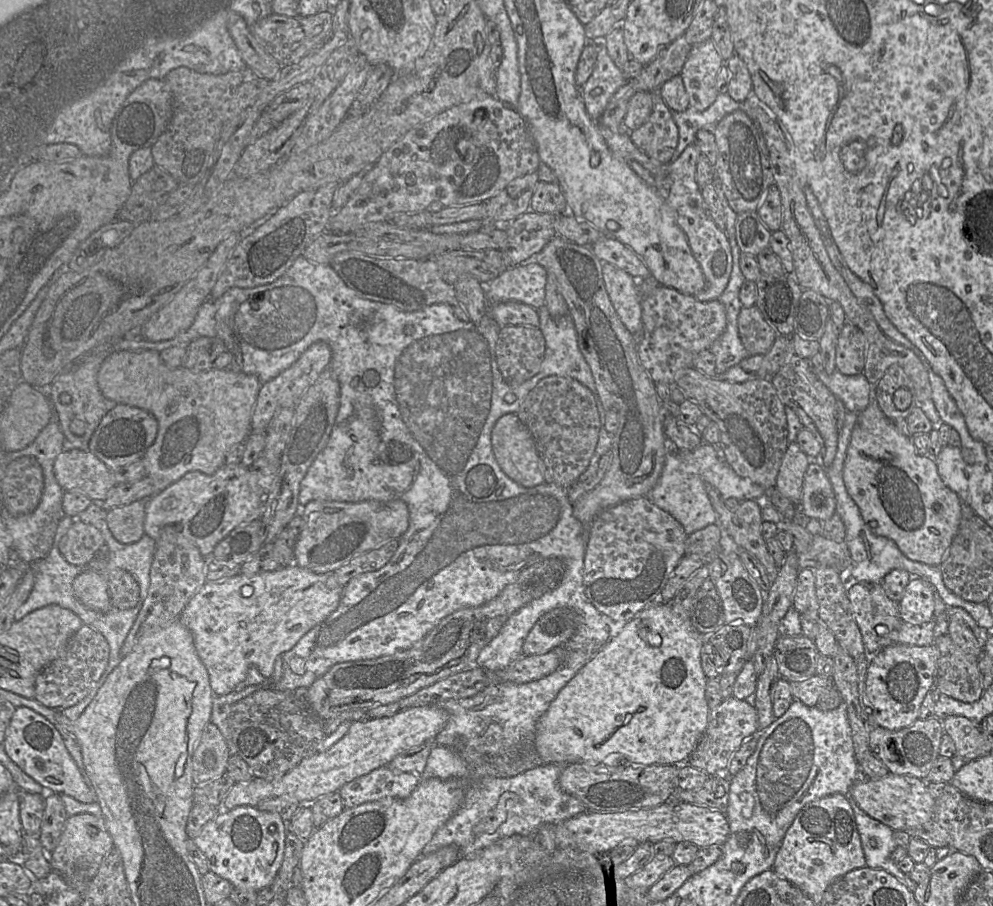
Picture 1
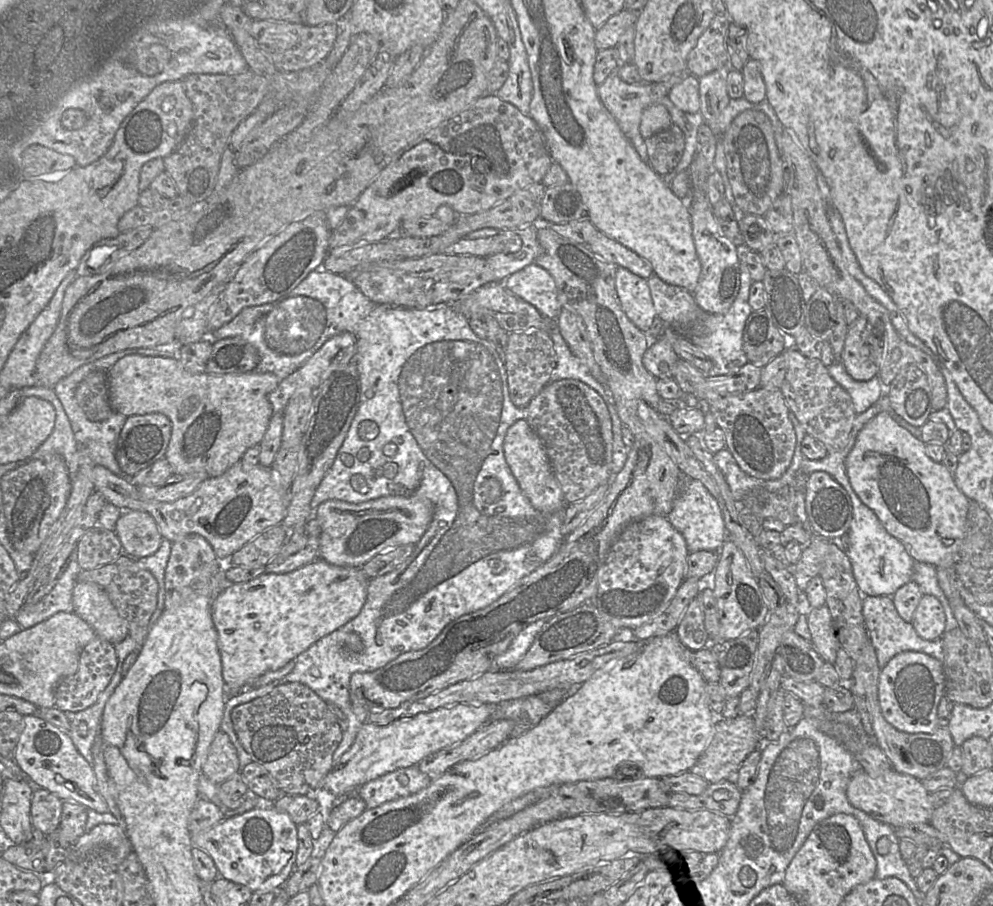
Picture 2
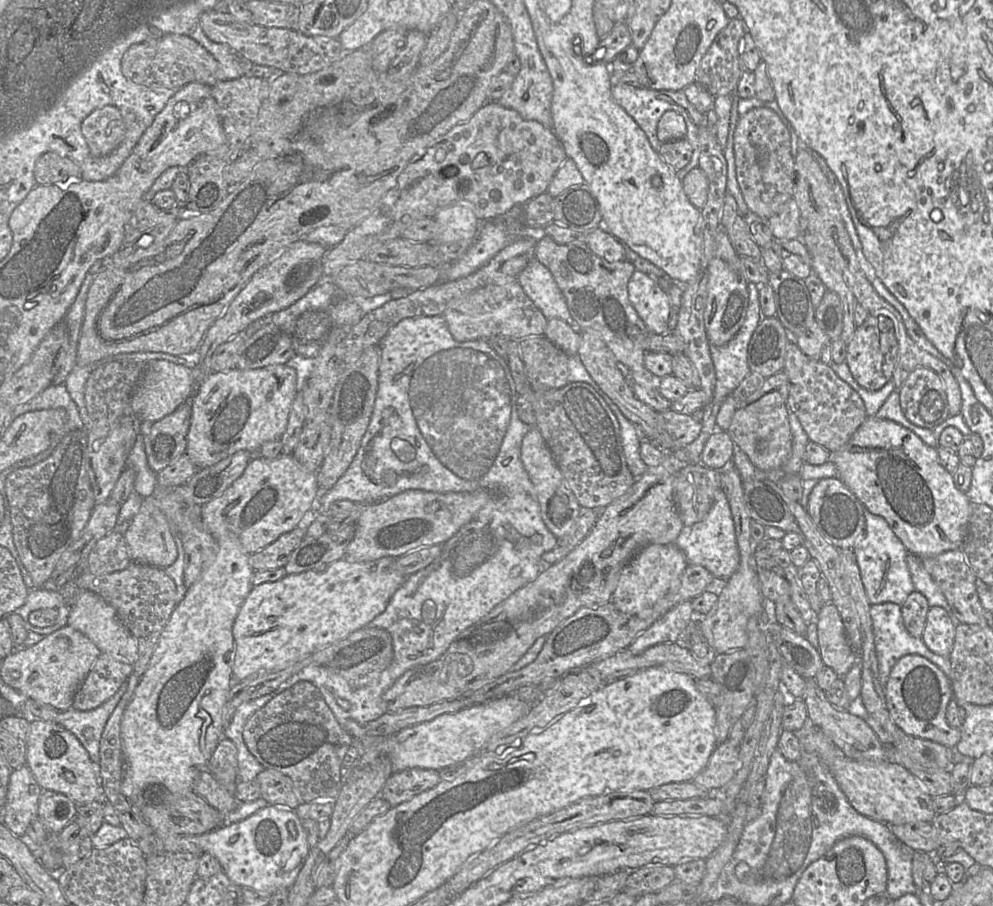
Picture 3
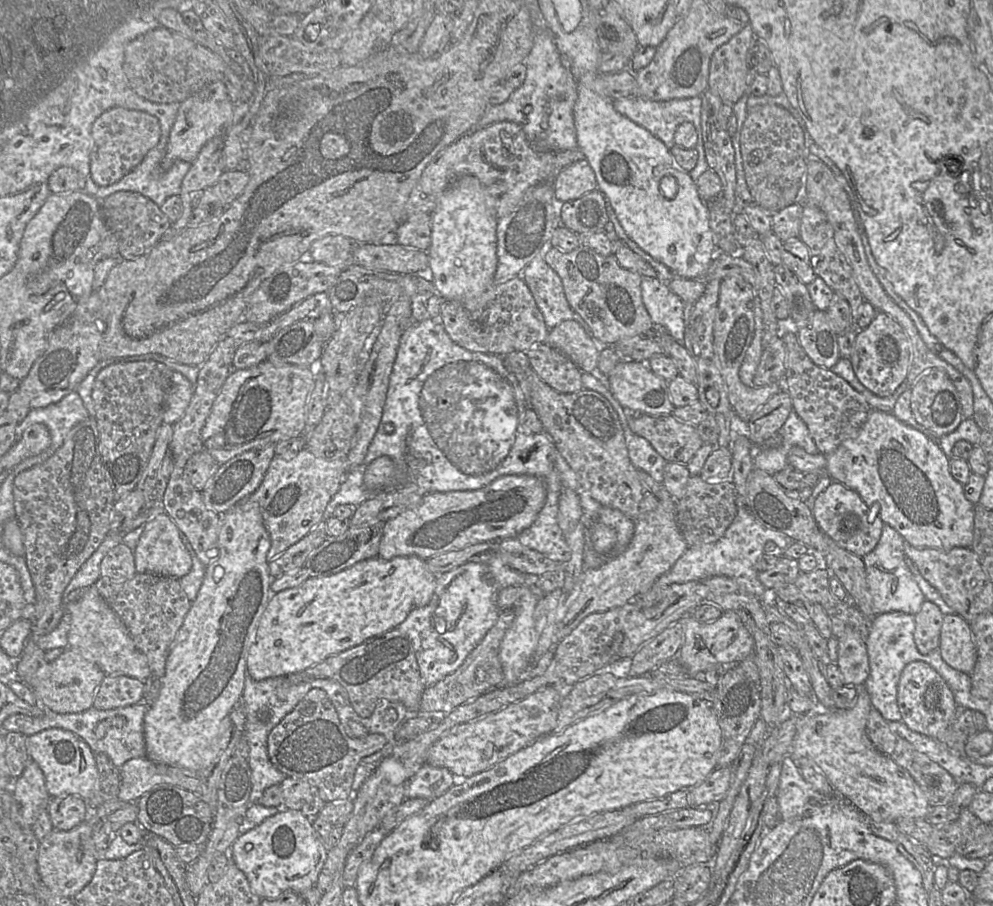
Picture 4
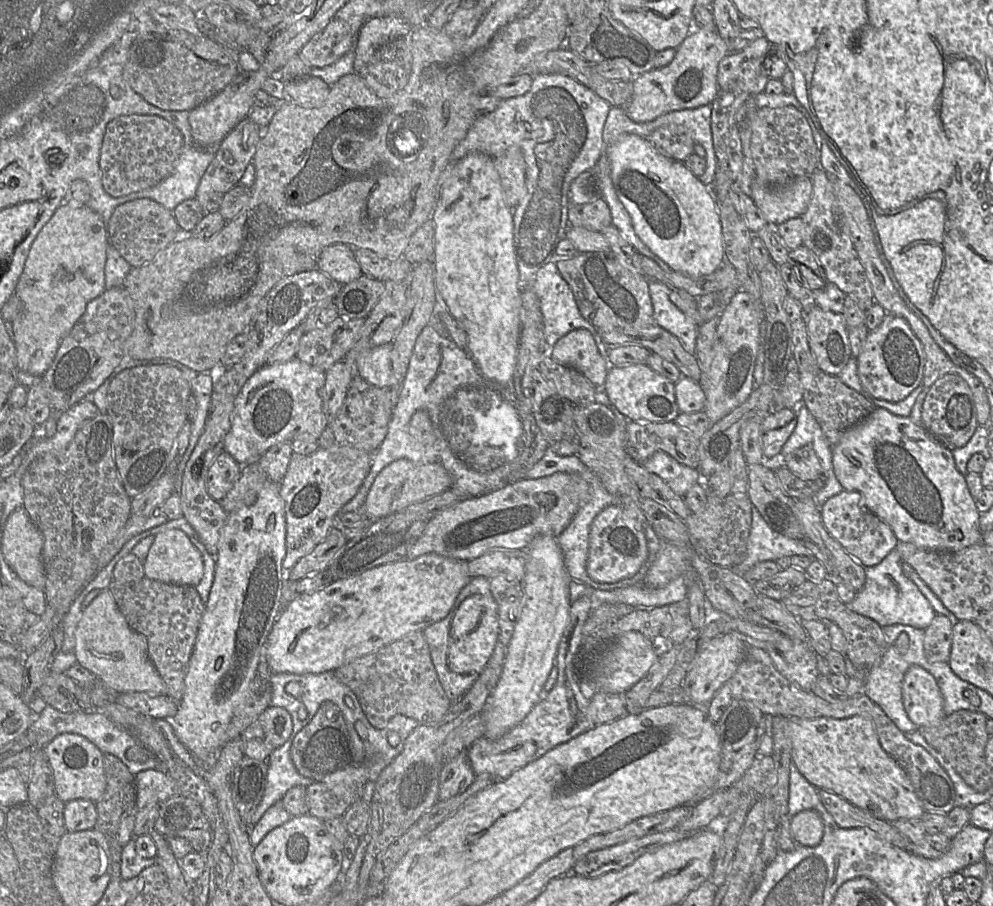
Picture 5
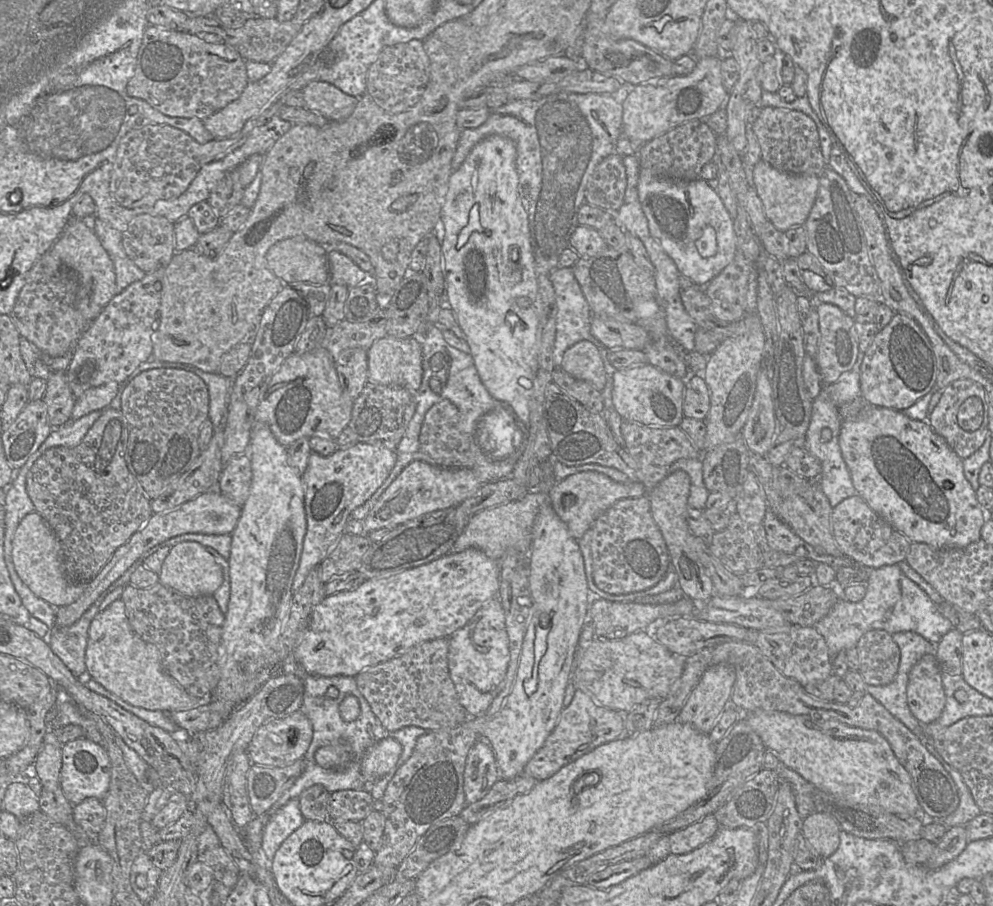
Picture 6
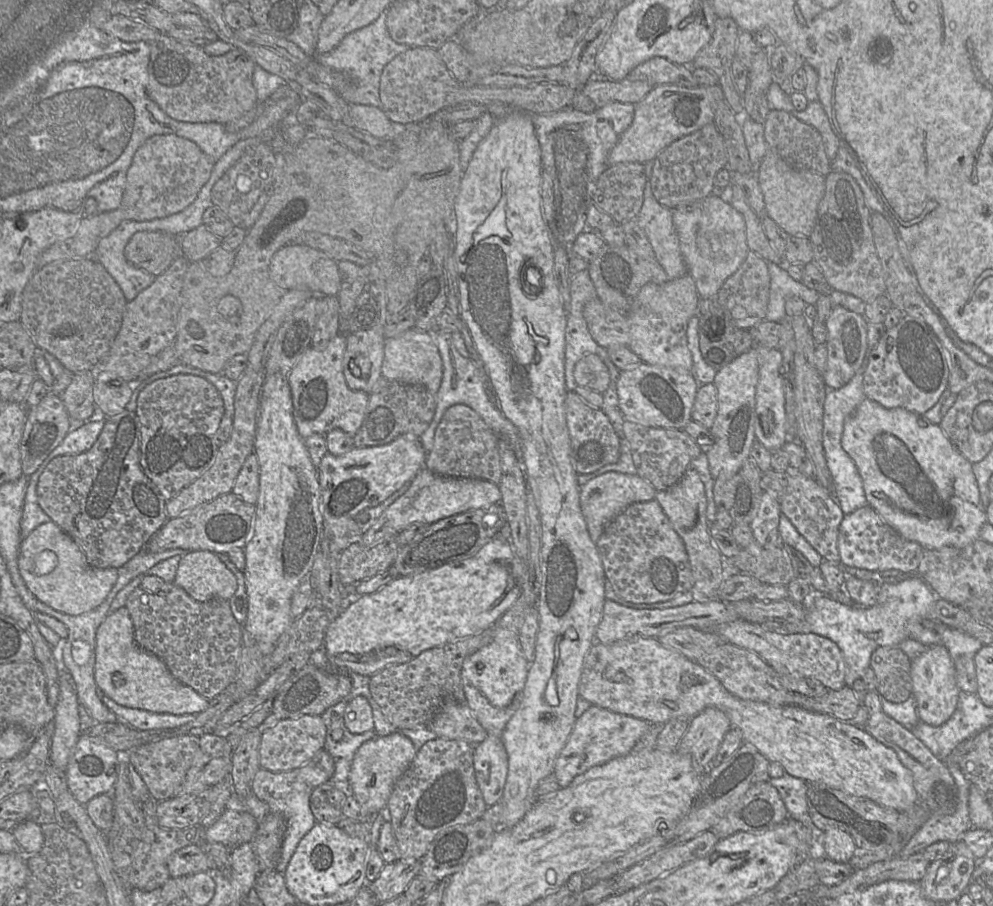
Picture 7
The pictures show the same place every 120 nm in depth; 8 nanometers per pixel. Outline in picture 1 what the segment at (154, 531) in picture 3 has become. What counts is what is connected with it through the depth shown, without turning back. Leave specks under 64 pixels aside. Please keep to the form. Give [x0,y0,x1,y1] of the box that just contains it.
[107,500,147,544]

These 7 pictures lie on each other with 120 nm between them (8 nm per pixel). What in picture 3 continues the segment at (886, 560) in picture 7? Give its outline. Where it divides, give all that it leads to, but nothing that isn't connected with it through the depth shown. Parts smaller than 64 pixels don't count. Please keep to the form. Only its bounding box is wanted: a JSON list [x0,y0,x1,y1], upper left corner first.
[807,478,865,549]

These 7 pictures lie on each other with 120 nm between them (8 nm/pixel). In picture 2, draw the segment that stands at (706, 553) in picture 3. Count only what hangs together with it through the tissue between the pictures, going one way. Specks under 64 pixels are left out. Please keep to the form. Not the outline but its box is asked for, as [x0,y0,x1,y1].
[667,480,727,555]

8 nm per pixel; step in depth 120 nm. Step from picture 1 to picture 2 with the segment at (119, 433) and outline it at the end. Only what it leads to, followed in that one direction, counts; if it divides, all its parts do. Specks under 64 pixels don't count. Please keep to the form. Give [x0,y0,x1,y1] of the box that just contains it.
[116,413,172,476]

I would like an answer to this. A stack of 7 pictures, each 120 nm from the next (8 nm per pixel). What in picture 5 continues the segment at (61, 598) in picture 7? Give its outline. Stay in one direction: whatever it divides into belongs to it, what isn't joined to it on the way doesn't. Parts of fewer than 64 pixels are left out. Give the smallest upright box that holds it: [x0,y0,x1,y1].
[1,507,45,591]

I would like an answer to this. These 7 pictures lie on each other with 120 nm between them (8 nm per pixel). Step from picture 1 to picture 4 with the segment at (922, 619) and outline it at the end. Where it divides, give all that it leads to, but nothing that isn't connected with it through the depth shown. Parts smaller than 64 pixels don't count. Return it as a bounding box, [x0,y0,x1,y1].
[938,613,977,675]

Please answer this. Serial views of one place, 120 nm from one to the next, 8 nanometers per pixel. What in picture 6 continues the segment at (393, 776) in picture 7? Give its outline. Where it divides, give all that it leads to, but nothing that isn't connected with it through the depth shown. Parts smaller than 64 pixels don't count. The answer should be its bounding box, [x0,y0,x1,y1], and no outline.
[360,737,402,784]

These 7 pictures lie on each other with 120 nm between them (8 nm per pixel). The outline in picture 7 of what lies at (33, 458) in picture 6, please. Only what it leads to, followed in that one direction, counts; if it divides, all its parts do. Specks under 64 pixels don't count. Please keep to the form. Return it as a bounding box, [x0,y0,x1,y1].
[46,416,105,460]

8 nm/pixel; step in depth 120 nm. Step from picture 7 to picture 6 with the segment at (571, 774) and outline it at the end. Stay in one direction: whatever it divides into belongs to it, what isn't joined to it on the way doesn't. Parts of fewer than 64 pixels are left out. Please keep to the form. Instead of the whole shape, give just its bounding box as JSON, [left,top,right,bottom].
[523,688,624,781]

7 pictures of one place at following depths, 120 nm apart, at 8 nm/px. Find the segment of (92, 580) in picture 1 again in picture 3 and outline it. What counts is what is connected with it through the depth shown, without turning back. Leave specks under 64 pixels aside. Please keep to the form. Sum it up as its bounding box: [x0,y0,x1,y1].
[68,591,138,665]

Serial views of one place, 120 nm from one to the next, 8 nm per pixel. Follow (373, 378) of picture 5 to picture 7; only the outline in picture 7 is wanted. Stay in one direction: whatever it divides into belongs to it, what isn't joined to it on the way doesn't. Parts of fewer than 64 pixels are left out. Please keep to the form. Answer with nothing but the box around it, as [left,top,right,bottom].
[381,329,443,395]

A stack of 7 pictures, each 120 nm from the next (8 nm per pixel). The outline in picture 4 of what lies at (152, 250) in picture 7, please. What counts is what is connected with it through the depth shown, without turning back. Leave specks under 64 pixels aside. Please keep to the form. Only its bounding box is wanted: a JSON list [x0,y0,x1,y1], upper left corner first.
[101,191,172,260]

